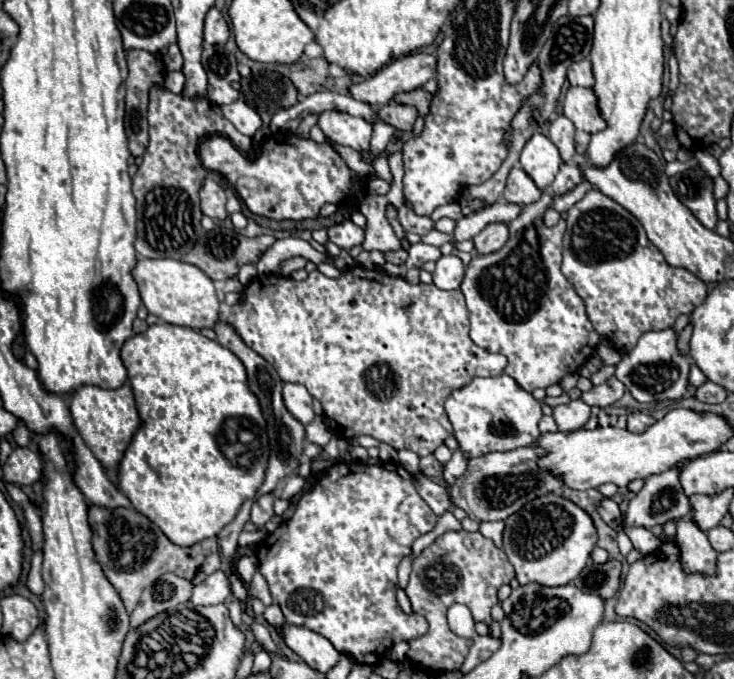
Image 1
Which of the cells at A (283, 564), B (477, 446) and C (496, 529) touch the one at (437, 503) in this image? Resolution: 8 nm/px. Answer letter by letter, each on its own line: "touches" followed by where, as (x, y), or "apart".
A: touches (423, 499)
B: apart
C: apart

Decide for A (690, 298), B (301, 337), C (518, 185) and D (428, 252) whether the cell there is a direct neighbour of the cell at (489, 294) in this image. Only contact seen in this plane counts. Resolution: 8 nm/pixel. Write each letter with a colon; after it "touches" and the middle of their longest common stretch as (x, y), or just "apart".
A: touches (572, 285)
B: touches (474, 341)
C: touches (533, 201)
D: apart

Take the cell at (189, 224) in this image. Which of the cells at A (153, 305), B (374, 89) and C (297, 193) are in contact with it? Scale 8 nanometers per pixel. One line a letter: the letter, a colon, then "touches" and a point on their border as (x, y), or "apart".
A: touches (159, 257)
B: apart
C: touches (211, 135)

